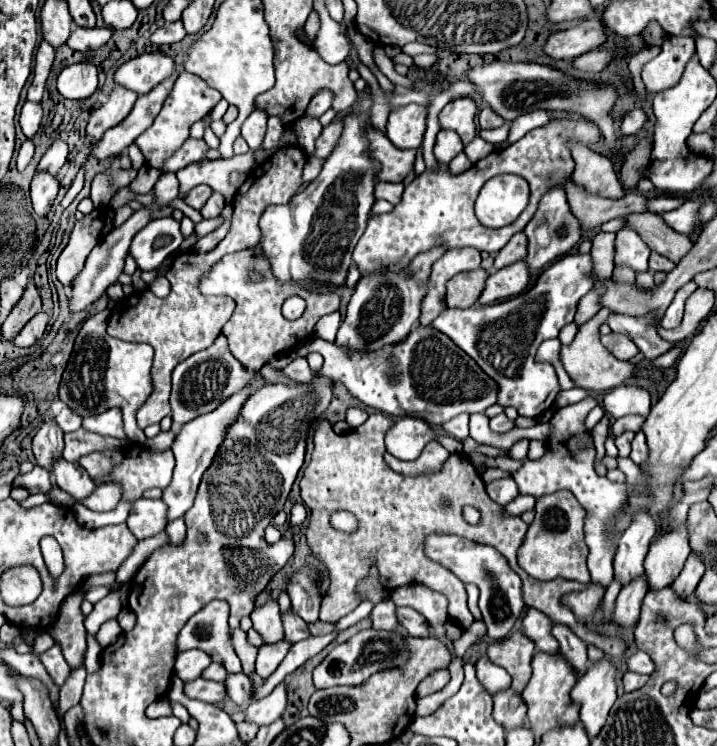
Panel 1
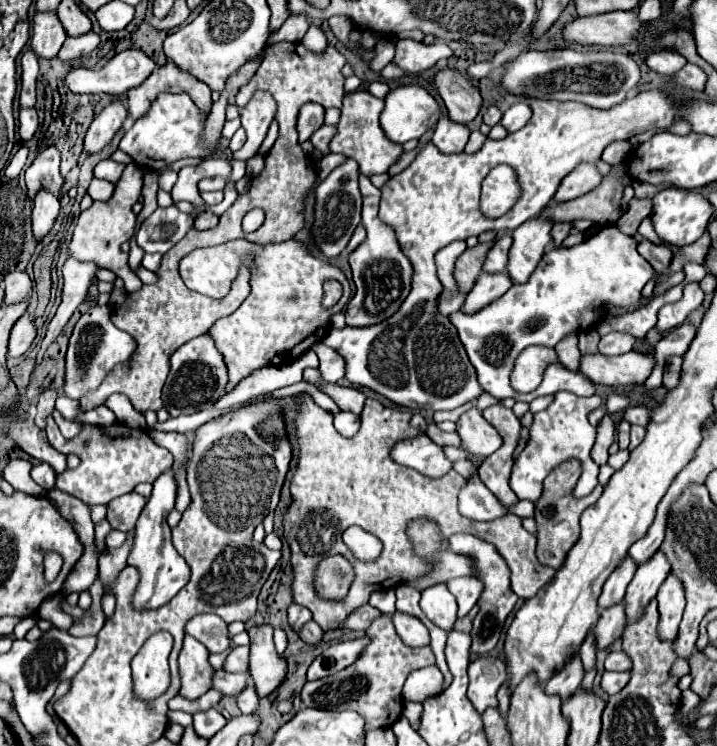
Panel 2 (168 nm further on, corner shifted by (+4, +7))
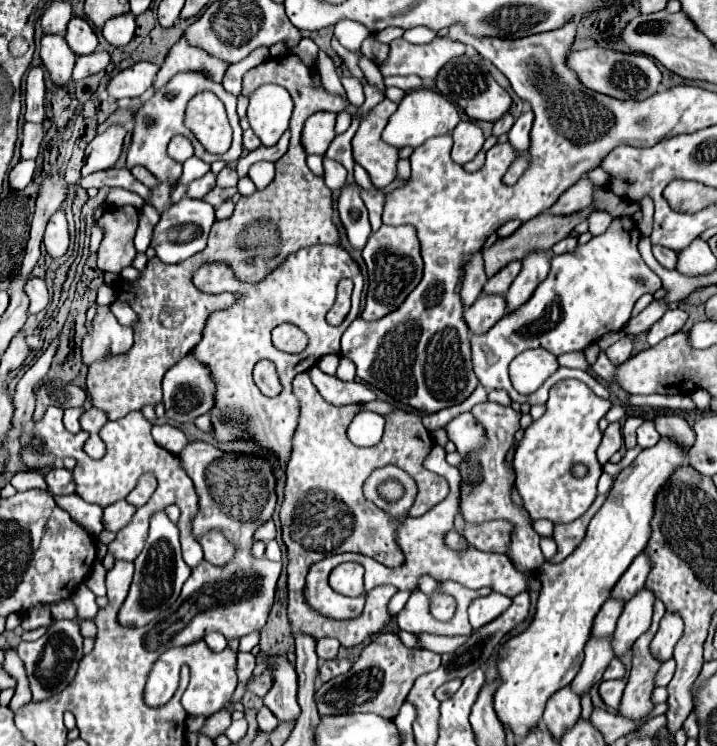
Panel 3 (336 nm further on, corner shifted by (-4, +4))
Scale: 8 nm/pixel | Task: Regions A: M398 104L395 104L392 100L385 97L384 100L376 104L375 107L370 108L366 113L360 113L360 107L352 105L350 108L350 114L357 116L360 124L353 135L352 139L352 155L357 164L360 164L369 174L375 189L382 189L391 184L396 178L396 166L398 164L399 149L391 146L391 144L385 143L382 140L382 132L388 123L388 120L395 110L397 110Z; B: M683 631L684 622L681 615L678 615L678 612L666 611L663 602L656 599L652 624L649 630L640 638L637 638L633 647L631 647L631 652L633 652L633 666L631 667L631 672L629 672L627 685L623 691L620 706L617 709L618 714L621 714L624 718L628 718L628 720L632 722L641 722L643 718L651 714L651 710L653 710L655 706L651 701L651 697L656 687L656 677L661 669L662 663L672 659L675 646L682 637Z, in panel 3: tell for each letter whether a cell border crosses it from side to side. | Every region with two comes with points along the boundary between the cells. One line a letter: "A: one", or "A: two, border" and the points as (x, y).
A: one
B: two, border (665, 610), (649, 645), (649, 651), (662, 662)

